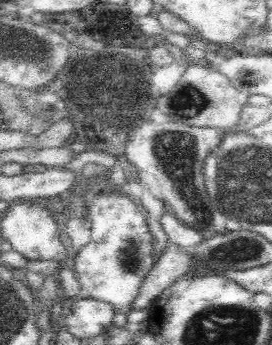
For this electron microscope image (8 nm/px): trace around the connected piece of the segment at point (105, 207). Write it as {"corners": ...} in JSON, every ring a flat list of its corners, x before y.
{"corners":[[103,191,95,195,89,204,89,218,91,219,91,238,88,245,80,251,71,254,69,262,81,285,80,298,90,298,112,306,116,313,126,313,134,310,133,303,143,286,144,278,151,273,157,257,154,252,153,238,146,224,146,214,137,200,127,193,115,194,112,191]]}

